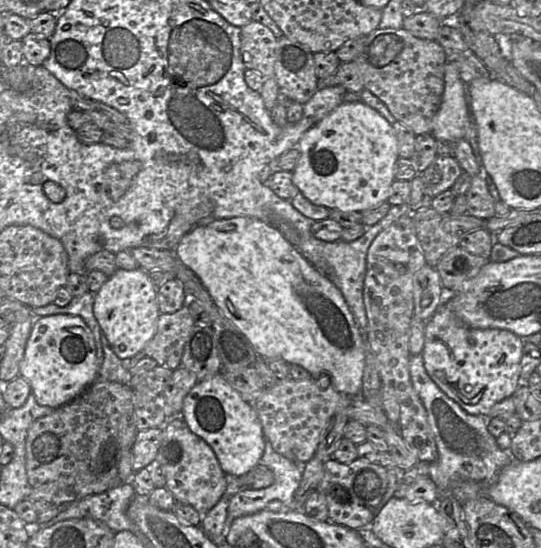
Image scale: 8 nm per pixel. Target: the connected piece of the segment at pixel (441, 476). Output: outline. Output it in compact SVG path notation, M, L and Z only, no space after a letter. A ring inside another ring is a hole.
M422 354L410 357L409 373L412 385L426 409L438 449L438 459L429 468L437 488L441 492L450 492L451 483L460 480L493 484L513 458L509 451L498 446L496 438L488 431L486 418L467 413L448 397L428 375Z

